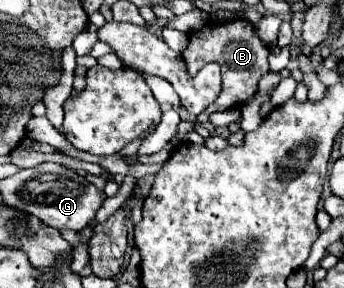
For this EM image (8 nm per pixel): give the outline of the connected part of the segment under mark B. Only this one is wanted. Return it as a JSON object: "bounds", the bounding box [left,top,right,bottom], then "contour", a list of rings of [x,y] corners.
{"bounds":[183,19,269,123],"contour":[[[233,19],[233,21],[219,21],[219,23],[207,23],[199,31],[189,33],[189,45],[183,51],[183,59],[187,63],[189,75],[197,75],[197,71],[215,61],[221,65],[223,73],[223,93],[217,97],[215,103],[211,103],[199,117],[197,123],[207,123],[209,115],[215,111],[227,111],[233,107],[241,107],[257,93],[257,81],[263,73],[269,71],[269,49],[263,45],[263,41],[255,35],[253,27],[247,23],[247,19]]]}

